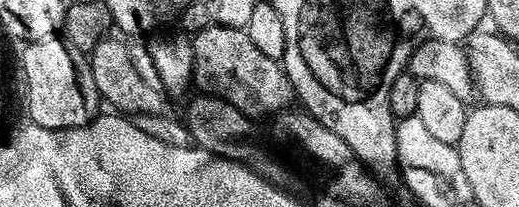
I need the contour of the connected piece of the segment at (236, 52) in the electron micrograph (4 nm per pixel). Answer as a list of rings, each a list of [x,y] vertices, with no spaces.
[[[210,24],[206,30],[192,35],[191,41],[193,82],[198,86],[198,91],[226,98],[251,120],[268,119],[294,105],[293,85],[285,74],[284,65],[271,60],[271,56],[263,56],[263,52],[259,52],[259,48],[251,44],[251,36],[247,36],[244,30]]]

